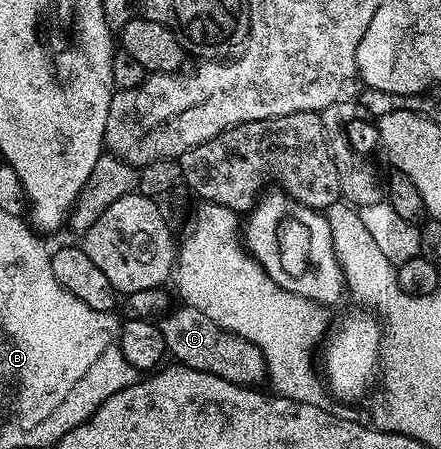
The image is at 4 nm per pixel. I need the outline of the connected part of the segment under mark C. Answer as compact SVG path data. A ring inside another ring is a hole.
M195 305L187 306L173 306L159 316L160 332L162 341L166 341L167 354L171 358L173 355L176 358L173 360L179 366L217 375L226 381L237 383L239 387L255 388L260 382L263 384L268 374L268 367L264 364L264 354L258 347L238 337L233 331L223 331Z

